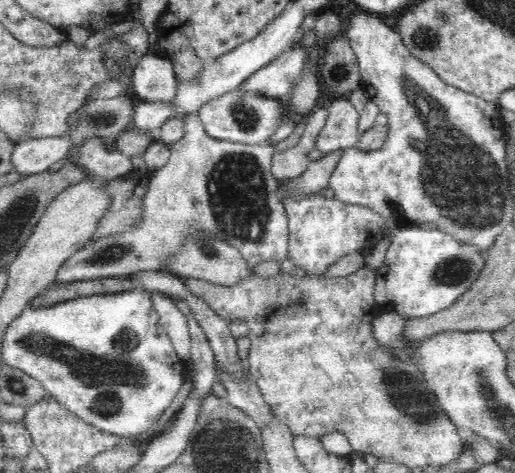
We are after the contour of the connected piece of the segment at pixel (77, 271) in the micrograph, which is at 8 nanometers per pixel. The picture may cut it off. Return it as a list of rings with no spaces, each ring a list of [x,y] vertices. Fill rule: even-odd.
[[[198,113],[177,117],[184,122],[185,133],[181,140],[170,145],[169,162],[149,176],[140,223],[131,225],[121,234],[90,240],[66,260],[57,274],[56,282],[123,277],[135,272],[163,269],[168,264],[167,260],[183,248],[183,242],[189,236],[189,228],[219,236],[221,240],[238,248],[251,268],[261,263],[281,265],[288,257],[288,218],[280,198],[280,181],[272,174],[272,158],[276,153],[274,146],[216,140],[208,136]]]

